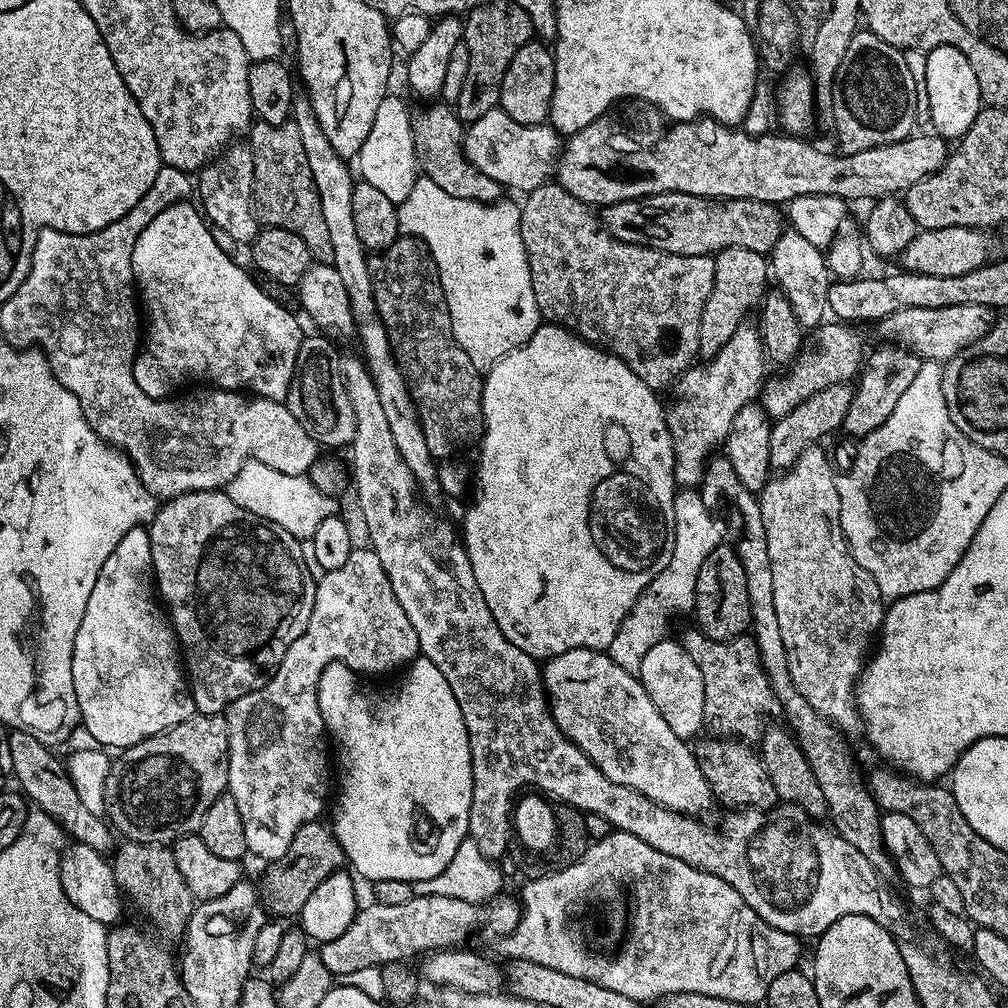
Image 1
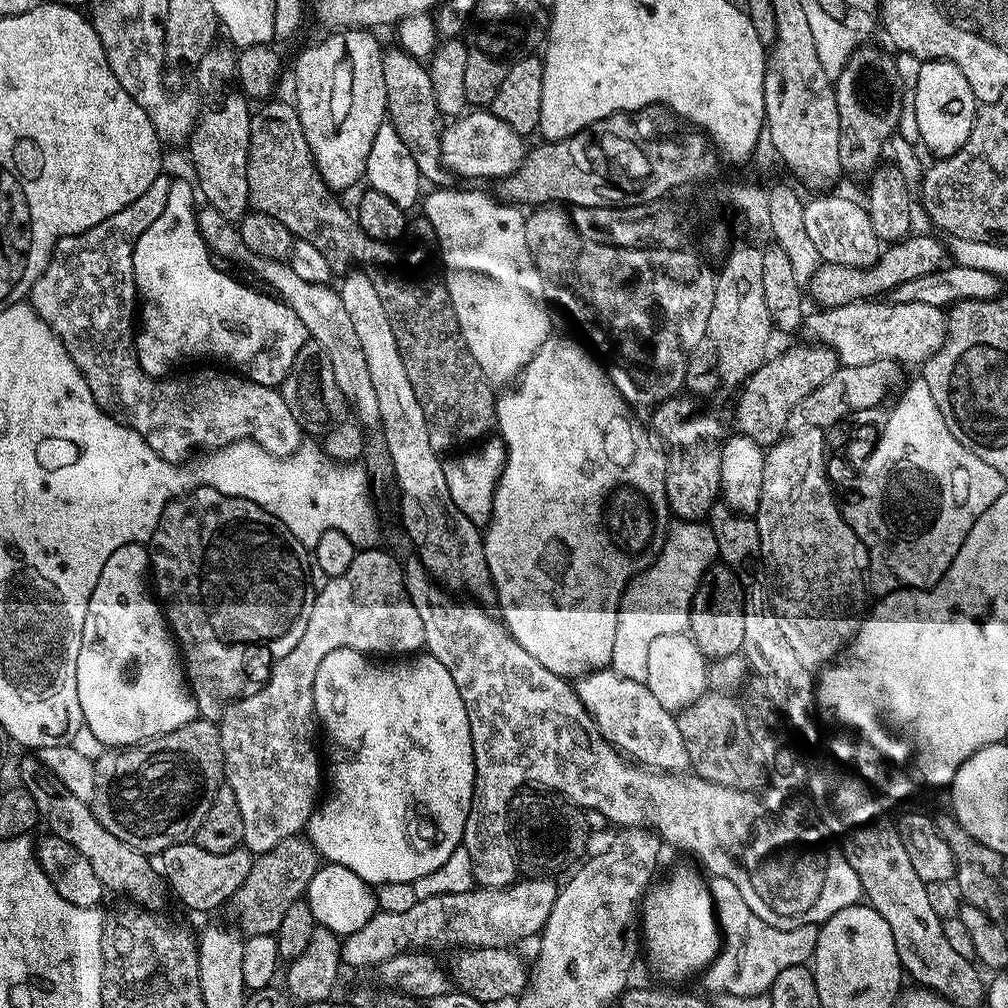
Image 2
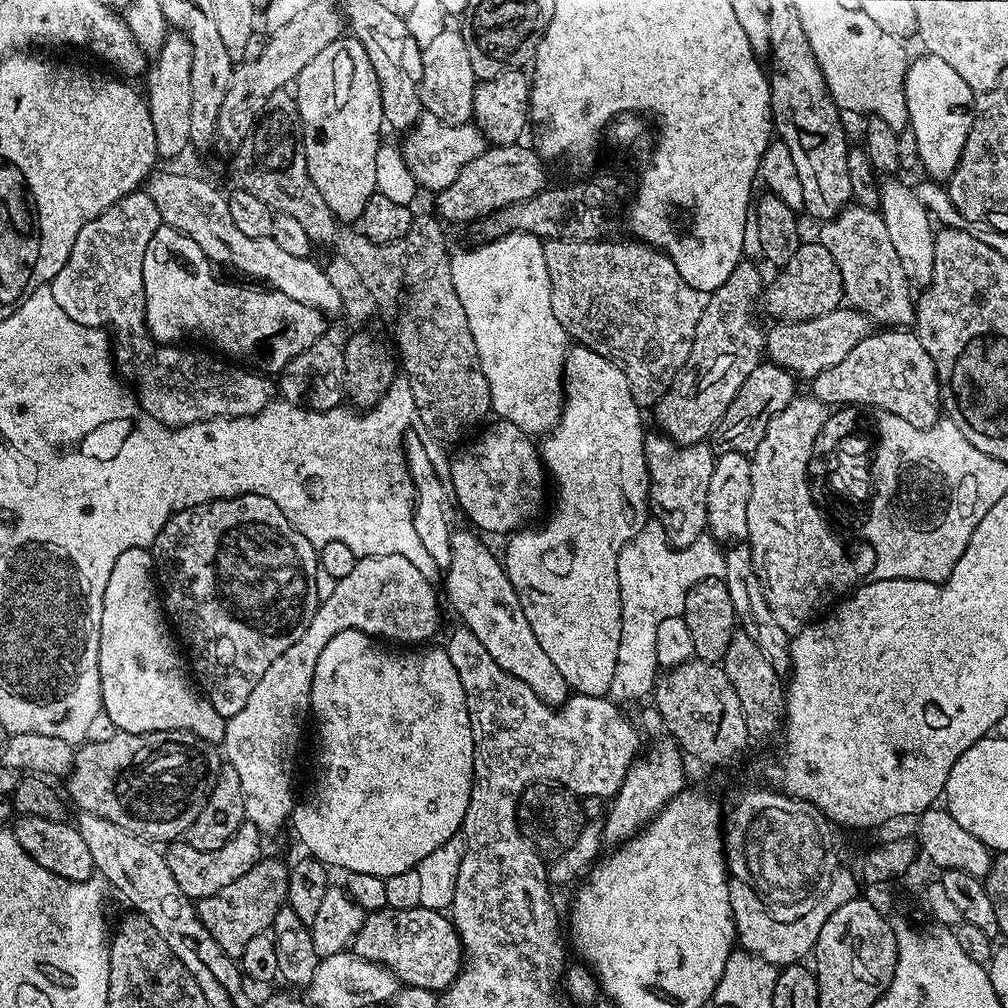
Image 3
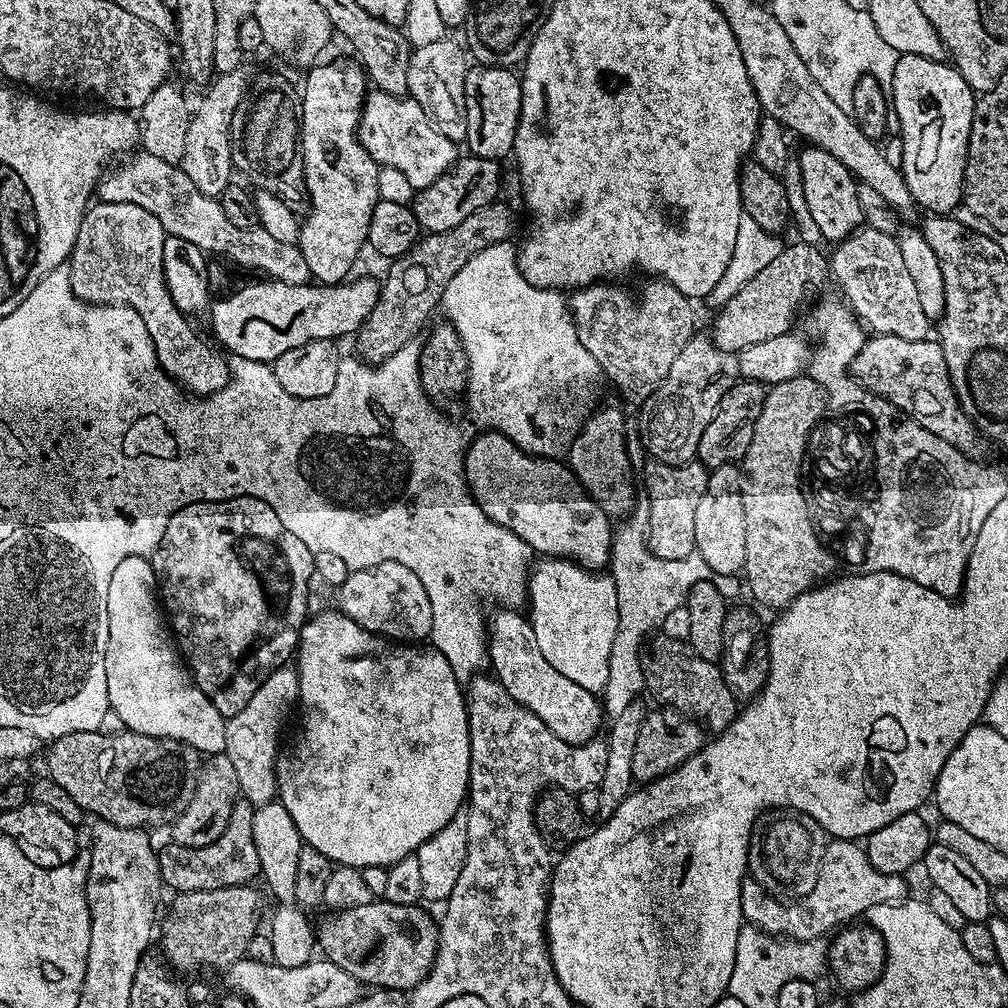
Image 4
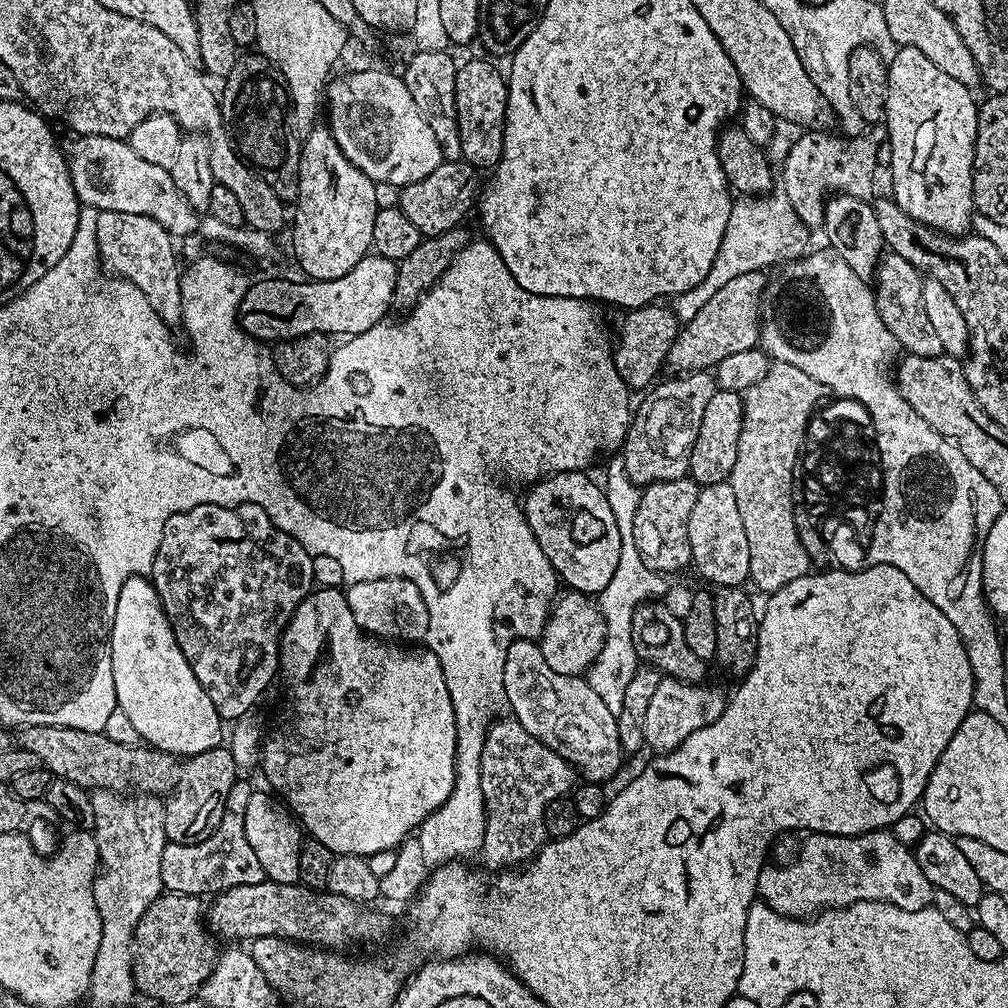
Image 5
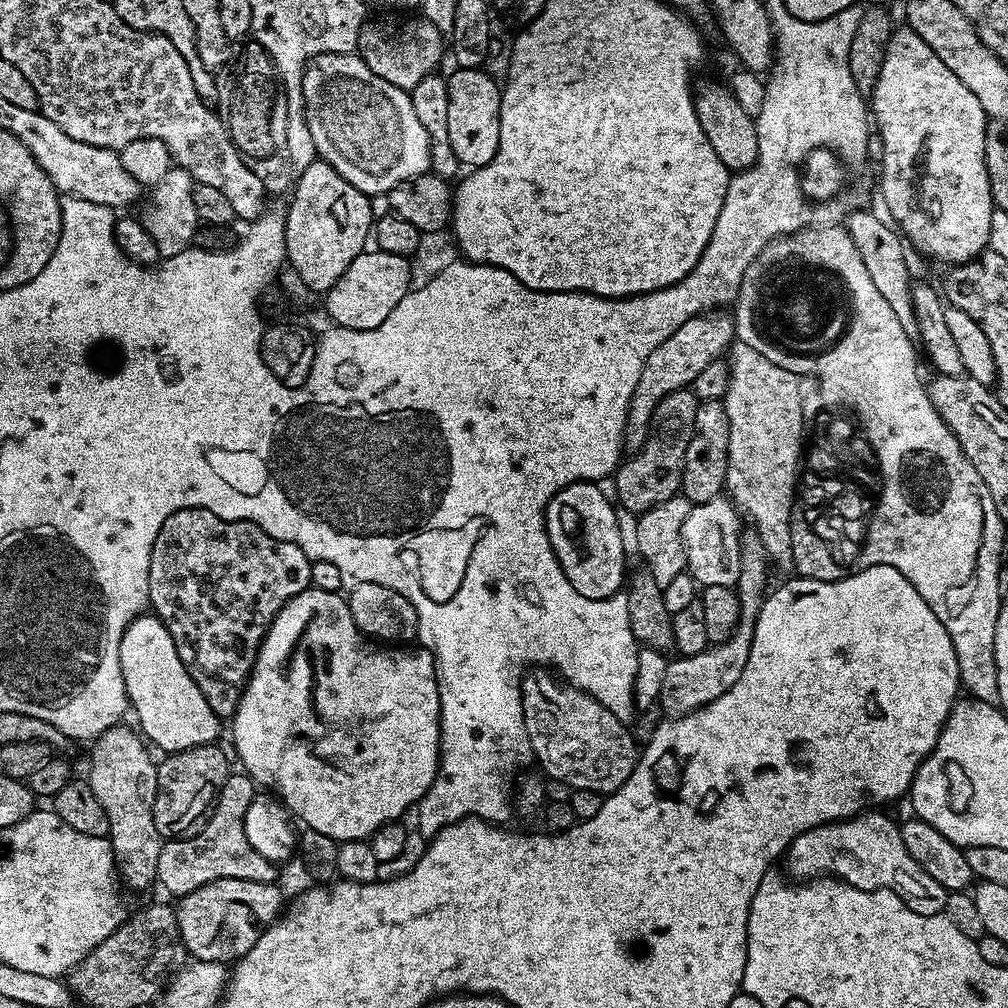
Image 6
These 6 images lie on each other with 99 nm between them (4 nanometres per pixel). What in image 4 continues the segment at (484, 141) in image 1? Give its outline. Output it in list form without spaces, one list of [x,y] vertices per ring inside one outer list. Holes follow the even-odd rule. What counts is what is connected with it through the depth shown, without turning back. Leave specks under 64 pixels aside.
[[[369,91],[364,98],[364,109],[360,112],[358,135],[370,158],[385,168],[402,170],[402,175],[410,181],[414,190],[430,186],[436,178],[452,168],[458,159],[454,141],[437,130],[426,118],[422,106],[418,106],[418,102],[411,98]]]

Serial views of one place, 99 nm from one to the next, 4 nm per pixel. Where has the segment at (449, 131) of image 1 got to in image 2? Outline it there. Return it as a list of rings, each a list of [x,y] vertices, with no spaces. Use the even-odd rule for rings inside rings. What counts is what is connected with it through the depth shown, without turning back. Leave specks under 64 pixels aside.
[[[395,46],[389,52],[387,49],[383,53],[382,64],[382,78],[386,82],[388,103],[387,123],[392,124],[394,130],[398,130],[398,138],[406,142],[406,150],[410,150],[414,162],[418,165],[421,181],[428,183],[429,180],[437,189],[447,189],[454,176],[442,158],[440,146],[442,117],[434,102],[434,86],[427,67],[400,46]]]

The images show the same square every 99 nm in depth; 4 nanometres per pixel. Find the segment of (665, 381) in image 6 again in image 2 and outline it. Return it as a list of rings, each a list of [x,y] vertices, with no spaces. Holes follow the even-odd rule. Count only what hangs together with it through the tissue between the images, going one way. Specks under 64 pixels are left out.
[[[909,235],[907,238],[897,240],[889,250],[881,251],[879,259],[875,260],[868,268],[855,268],[845,264],[824,262],[817,267],[810,279],[812,296],[817,300],[817,305],[824,308],[837,308],[853,304],[855,300],[871,300],[880,298],[883,294],[891,293],[893,288],[900,284],[910,282],[914,278],[928,276],[932,272],[939,272],[945,267],[946,248],[939,244],[932,236]]]

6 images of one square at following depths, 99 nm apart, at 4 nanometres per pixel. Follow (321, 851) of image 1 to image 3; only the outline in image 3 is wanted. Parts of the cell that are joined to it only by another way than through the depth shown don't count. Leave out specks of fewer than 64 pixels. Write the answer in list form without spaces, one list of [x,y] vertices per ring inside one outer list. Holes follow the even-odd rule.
[[[261,859],[242,878],[198,901],[196,912],[201,922],[227,956],[239,958],[250,938],[261,937],[271,929],[275,915],[288,899],[288,870],[289,865],[280,860]]]

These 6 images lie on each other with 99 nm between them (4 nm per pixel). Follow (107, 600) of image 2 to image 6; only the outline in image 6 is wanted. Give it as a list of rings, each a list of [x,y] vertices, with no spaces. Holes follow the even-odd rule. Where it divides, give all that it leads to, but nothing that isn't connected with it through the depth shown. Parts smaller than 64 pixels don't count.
[[[141,614],[128,623],[127,630],[122,634],[120,662],[128,703],[131,711],[136,711],[136,720],[140,723],[139,731],[149,745],[157,744],[162,750],[161,753],[167,754],[211,744],[217,739],[216,735],[219,734],[222,724],[221,717],[216,716],[214,710],[210,710],[210,702],[202,698],[202,690],[198,690],[182,658],[178,658],[178,650],[174,650],[174,638],[170,638],[170,630],[166,630],[166,626],[155,614]]]

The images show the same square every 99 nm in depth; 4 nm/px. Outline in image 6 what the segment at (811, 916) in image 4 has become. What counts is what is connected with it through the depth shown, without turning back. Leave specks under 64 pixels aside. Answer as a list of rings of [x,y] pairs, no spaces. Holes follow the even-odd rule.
[[[869,810],[849,820],[833,820],[830,824],[819,824],[794,838],[786,853],[787,875],[796,876],[792,878],[804,882],[827,874],[867,892],[873,892],[876,888],[889,888],[898,894],[900,901],[910,910],[927,916],[941,915],[949,891],[914,862],[902,844],[900,824],[882,813],[880,810]]]

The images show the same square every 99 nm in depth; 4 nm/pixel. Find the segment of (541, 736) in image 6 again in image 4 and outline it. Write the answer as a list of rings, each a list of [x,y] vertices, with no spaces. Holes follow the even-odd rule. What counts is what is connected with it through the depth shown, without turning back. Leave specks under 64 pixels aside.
[[[511,608],[496,610],[486,624],[486,656],[490,668],[492,664],[495,679],[508,691],[510,698],[542,718],[542,722],[546,722],[546,726],[550,726],[550,730],[562,738],[562,742],[584,744],[599,733],[596,731],[600,728],[602,704],[597,693],[582,690],[582,686],[558,674],[558,670],[554,670],[554,666],[542,658],[538,638],[534,638],[532,621],[527,615]]]

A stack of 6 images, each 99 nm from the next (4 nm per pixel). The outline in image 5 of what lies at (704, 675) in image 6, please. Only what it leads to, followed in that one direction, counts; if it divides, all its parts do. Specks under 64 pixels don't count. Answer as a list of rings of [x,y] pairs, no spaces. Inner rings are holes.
[[[664,676],[658,683],[658,690],[646,705],[646,718],[642,721],[645,732],[645,745],[656,754],[673,752],[694,730],[702,730],[702,726],[710,726],[722,714],[726,703],[726,692],[715,688],[709,682],[685,682],[675,680],[673,676]]]

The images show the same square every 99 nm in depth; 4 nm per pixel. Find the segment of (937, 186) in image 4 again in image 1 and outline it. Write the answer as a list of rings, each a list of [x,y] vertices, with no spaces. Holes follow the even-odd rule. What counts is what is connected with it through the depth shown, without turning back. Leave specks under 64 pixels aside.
[[[939,44],[937,48],[927,49],[925,86],[929,95],[929,118],[933,122],[935,135],[943,136],[952,142],[966,134],[974,126],[982,107],[978,78],[970,58],[949,44]]]

